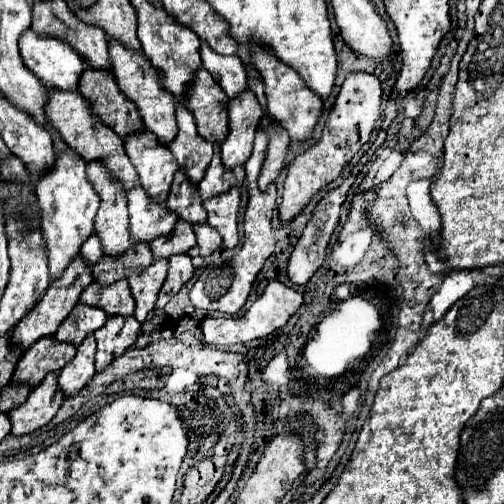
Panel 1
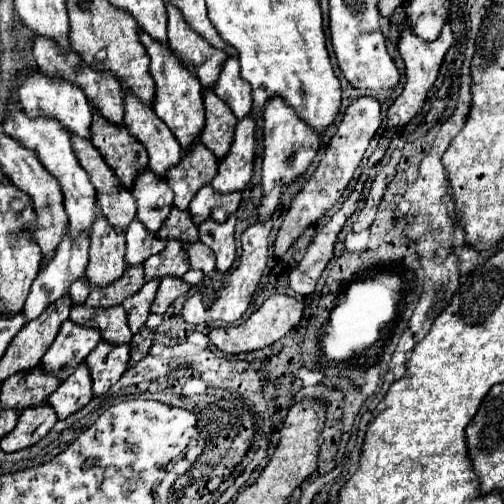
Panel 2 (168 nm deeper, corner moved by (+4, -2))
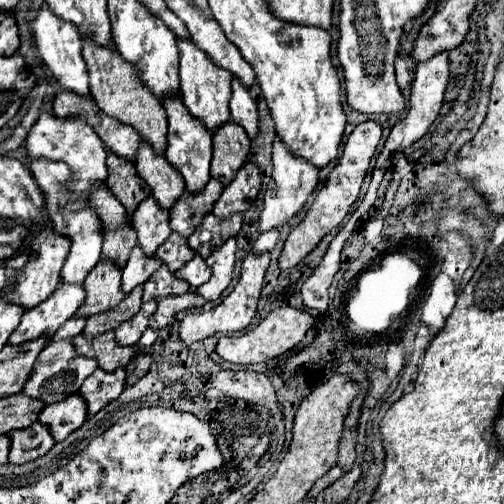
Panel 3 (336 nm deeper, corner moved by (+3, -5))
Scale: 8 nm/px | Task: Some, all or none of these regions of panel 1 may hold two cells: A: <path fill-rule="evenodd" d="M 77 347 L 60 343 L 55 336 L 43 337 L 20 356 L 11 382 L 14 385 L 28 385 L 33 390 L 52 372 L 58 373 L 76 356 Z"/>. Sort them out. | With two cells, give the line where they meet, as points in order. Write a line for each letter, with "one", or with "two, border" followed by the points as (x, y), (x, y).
A: one

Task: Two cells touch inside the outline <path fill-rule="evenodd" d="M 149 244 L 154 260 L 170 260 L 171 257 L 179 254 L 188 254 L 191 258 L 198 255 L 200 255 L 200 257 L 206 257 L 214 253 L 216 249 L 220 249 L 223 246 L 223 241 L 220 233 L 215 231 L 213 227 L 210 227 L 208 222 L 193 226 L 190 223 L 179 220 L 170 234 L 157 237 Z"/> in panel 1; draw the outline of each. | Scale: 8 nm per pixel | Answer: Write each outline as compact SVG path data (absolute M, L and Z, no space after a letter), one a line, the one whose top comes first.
M179 220L170 234L149 243L154 260L170 260L174 255L187 254L196 244L193 225Z
M208 222L196 224L193 228L196 234L196 244L194 244L194 247L187 253L191 258L198 255L200 255L200 257L206 257L223 246L220 233L215 231L213 227L210 227Z

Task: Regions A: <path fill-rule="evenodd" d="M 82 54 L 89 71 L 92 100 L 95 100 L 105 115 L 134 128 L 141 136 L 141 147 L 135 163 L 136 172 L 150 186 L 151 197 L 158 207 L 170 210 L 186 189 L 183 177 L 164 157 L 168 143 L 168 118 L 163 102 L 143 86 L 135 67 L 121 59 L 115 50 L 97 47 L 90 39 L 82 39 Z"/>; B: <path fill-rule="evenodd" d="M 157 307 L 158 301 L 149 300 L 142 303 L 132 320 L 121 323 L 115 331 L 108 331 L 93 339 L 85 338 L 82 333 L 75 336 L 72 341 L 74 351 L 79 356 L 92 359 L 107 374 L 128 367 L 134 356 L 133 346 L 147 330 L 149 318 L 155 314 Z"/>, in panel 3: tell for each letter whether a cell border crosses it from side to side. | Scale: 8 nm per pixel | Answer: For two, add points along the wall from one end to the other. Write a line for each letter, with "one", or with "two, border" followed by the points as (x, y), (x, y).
A: two, border (142, 141), (145, 141), (157, 154), (163, 156)
B: two, border (114, 331), (114, 339), (117, 343), (132, 347)

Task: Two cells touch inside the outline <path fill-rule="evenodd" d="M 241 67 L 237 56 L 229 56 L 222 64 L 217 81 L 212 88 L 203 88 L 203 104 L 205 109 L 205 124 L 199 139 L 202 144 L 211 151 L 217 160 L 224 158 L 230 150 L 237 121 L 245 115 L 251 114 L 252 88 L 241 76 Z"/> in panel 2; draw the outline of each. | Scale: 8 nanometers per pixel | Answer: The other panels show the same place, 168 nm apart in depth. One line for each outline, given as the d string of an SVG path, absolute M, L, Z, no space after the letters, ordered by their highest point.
M229 56L222 64L217 81L213 82L211 88L237 118L251 114L252 107L252 88L244 81L240 71L237 56Z
M203 88L205 124L199 139L217 160L224 158L230 150L237 118L228 105L217 97L211 88Z

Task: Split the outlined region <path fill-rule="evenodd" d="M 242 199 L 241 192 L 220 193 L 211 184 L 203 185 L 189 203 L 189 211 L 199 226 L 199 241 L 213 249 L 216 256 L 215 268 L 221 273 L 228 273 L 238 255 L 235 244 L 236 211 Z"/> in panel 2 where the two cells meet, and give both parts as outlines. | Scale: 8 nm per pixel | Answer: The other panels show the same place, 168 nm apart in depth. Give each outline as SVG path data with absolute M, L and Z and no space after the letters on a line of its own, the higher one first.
M211 184L203 185L189 203L189 211L198 226L205 218L224 222L225 218L236 214L242 199L241 192L220 193Z
M235 214L225 218L224 222L215 221L212 217L205 218L199 226L199 241L213 249L216 256L215 268L221 273L228 273L238 255L235 244Z

